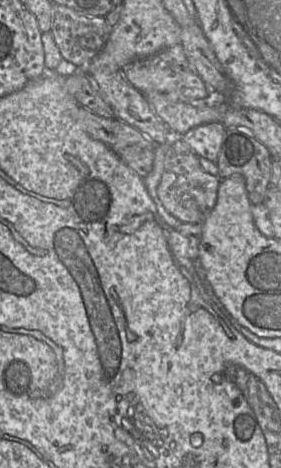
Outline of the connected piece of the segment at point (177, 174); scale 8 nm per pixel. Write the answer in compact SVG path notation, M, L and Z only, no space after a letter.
M176 139L165 152L163 173L156 195L164 209L182 223L202 223L216 204L220 182L220 177L203 169L200 158L188 144Z

